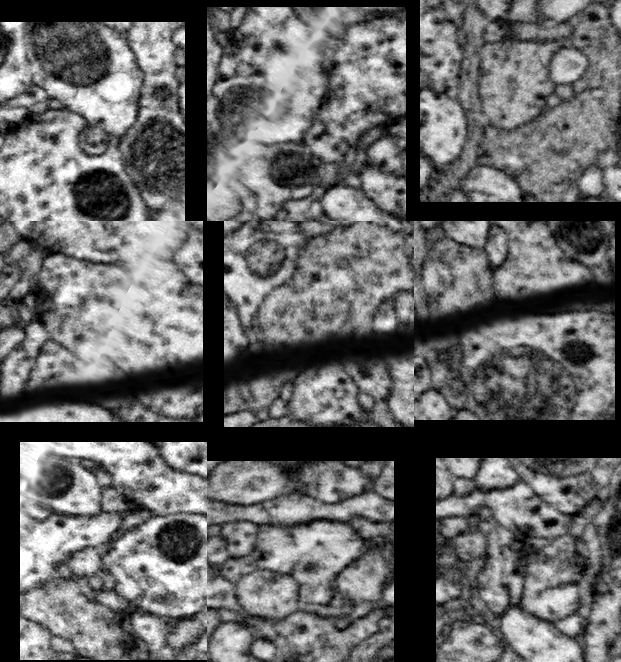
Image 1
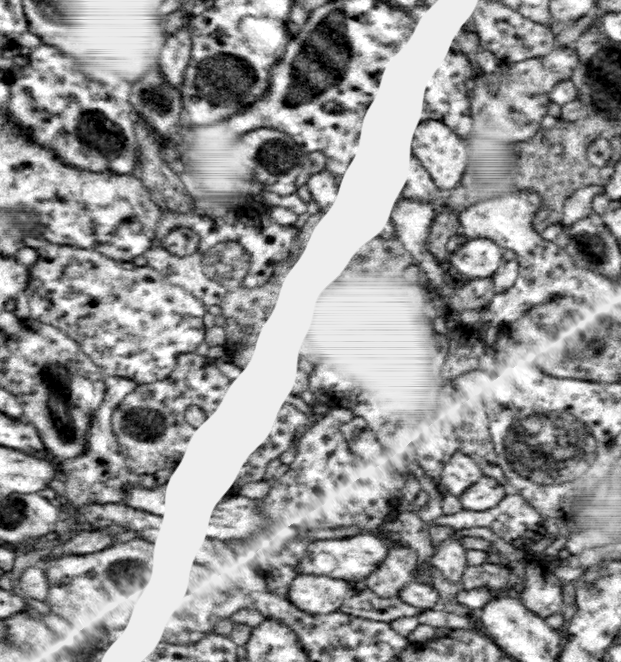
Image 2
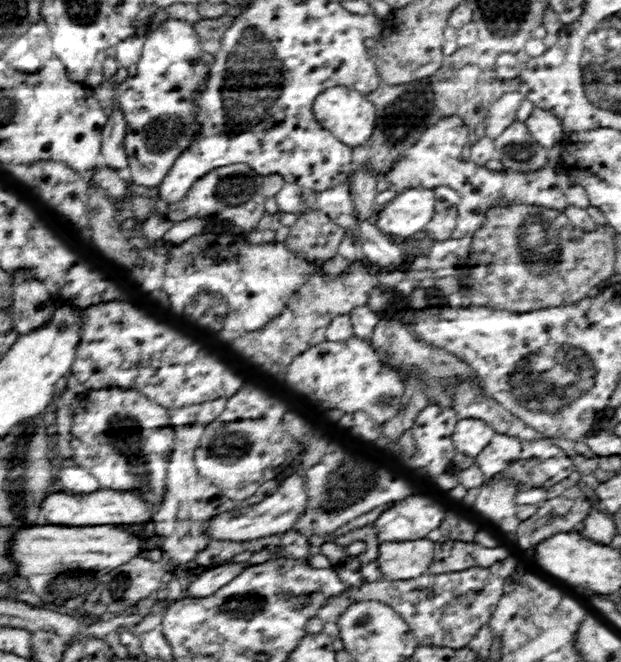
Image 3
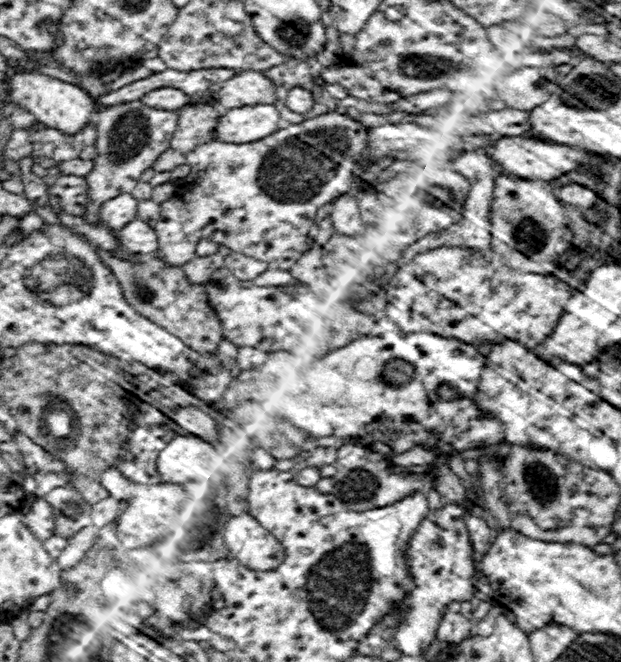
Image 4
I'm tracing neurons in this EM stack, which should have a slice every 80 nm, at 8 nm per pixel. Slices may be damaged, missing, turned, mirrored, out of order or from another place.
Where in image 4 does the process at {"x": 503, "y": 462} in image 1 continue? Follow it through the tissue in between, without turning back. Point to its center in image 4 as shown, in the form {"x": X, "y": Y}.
{"x": 116, "y": 212}

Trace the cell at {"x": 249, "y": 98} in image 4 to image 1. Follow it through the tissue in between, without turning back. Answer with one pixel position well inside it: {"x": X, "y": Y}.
{"x": 269, "y": 596}

